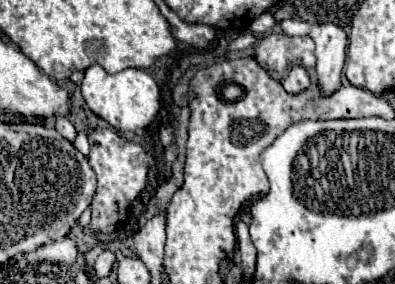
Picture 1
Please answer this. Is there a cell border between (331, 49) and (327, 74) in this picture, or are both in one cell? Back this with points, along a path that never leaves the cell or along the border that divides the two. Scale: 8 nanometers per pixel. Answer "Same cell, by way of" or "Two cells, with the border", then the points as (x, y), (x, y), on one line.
Same cell, by way of (328, 62)

